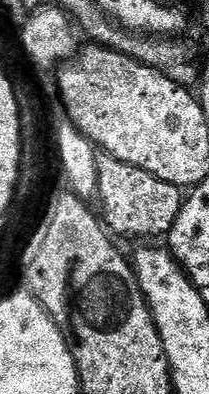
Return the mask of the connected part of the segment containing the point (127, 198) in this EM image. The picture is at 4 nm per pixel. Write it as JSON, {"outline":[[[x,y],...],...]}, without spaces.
{"outline":[[[104,154],[97,157],[97,196],[101,200],[99,212],[106,229],[117,238],[130,236],[133,240],[141,240],[137,242],[152,241],[149,240],[152,236],[164,237],[173,229],[183,203],[182,189],[171,182],[163,182],[155,178],[155,174],[139,170],[139,166],[119,162],[119,158]]]}

